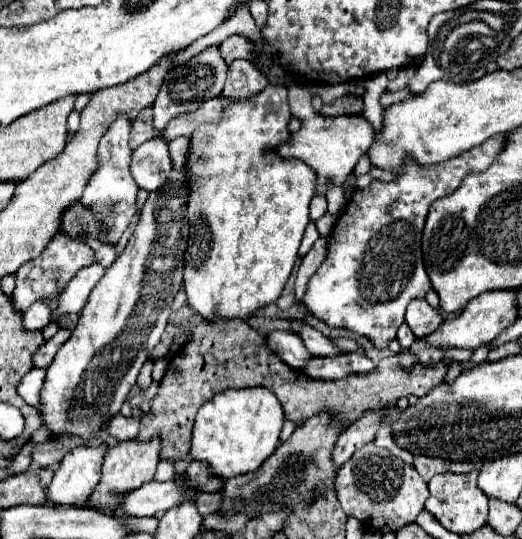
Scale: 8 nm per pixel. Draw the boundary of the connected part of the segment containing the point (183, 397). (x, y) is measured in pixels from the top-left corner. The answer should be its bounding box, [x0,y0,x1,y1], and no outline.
[137,315,447,459]

